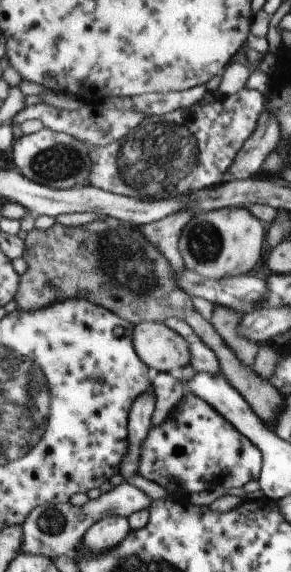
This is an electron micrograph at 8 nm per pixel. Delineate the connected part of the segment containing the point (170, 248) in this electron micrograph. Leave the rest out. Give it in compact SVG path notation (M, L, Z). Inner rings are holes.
M180 208L170 216L136 227L152 246L158 248L158 252L166 258L174 272L182 270L183 260L178 252L177 240L182 227L192 215L192 210Z

